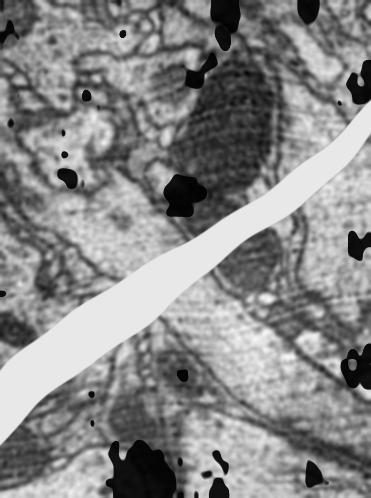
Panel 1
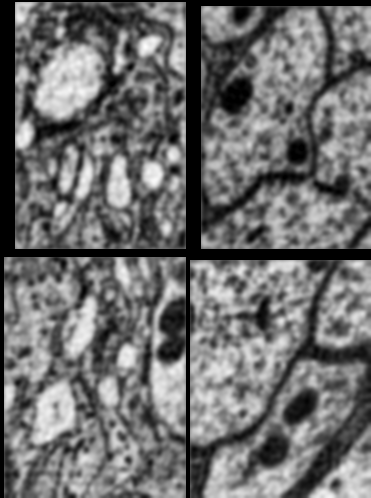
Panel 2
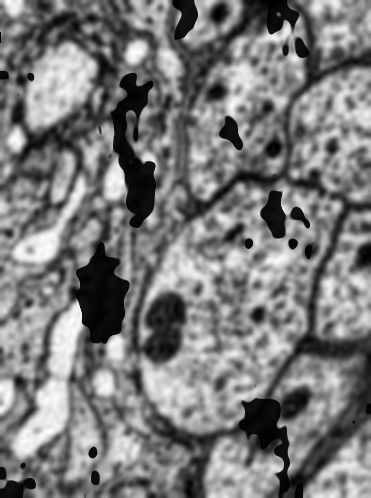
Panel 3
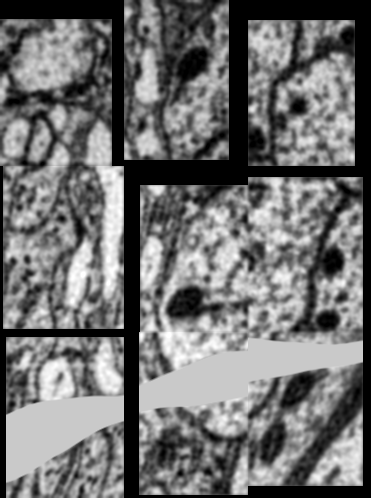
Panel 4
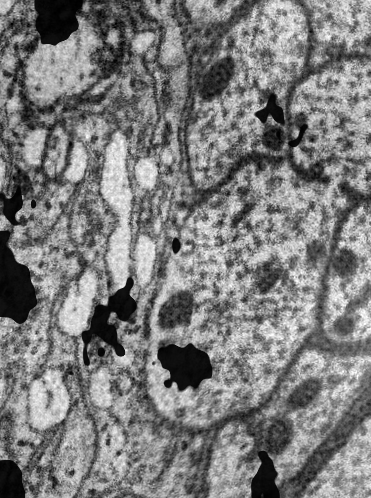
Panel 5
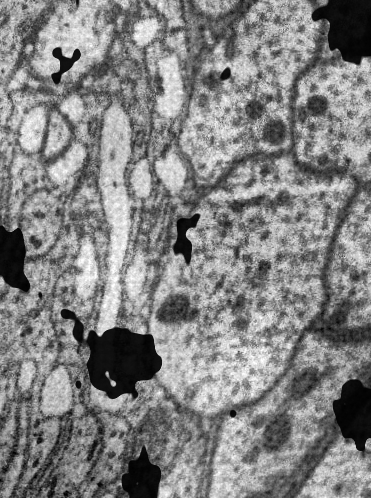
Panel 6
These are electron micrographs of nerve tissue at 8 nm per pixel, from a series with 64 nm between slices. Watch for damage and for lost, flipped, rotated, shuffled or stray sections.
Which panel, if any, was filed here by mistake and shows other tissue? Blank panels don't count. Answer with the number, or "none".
1

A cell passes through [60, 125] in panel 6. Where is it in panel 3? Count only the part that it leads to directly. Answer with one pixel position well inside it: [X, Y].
[64, 170]

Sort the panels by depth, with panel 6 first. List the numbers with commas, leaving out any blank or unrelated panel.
6, 4, 5, 2, 3

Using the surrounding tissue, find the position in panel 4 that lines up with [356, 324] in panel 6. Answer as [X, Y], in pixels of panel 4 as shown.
[346, 326]

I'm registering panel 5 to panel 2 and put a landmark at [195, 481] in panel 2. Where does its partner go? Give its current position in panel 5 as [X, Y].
[193, 470]

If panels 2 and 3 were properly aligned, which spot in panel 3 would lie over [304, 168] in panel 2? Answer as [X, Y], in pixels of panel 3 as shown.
[278, 163]

